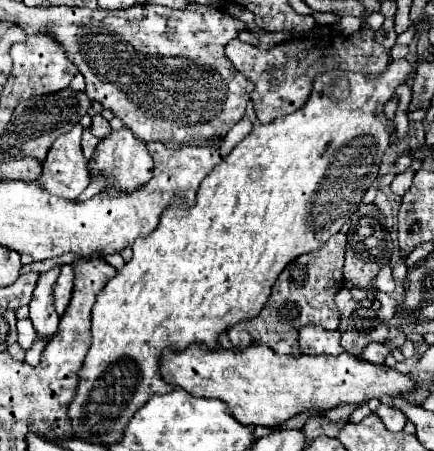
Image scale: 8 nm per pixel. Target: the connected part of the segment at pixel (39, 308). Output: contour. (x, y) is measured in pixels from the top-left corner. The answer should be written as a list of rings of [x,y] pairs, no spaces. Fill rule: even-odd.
[[[54,267],[40,275],[32,301],[30,301],[30,321],[36,329],[36,335],[48,341],[58,333],[58,321],[60,321],[54,311],[54,301],[52,301],[52,287],[58,279],[58,271],[60,269]]]

